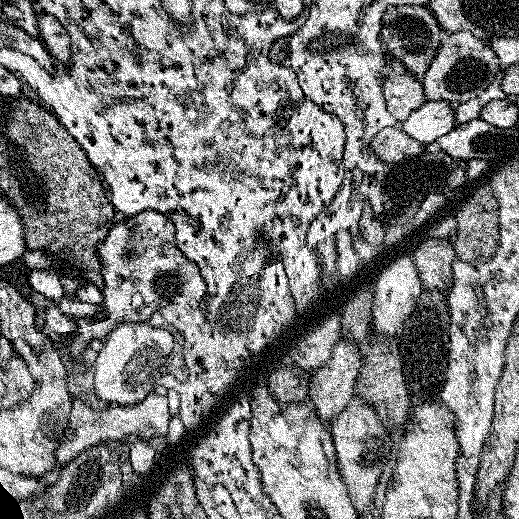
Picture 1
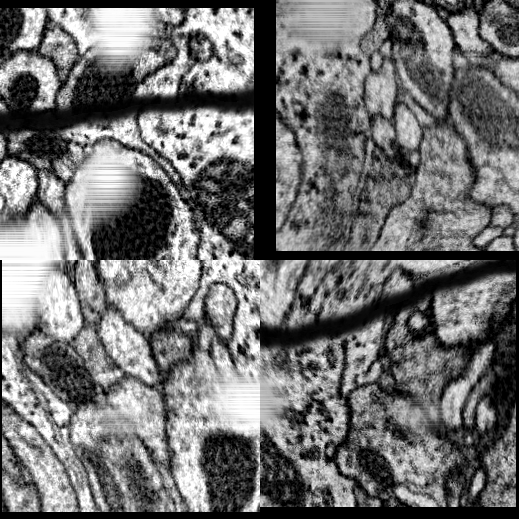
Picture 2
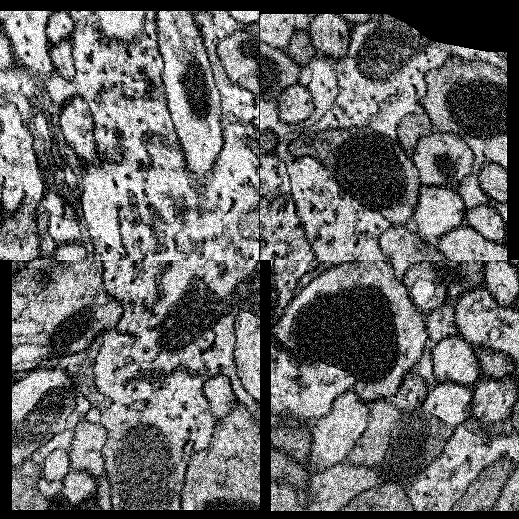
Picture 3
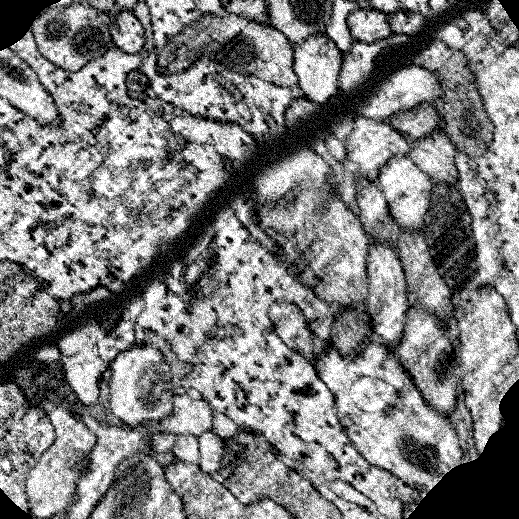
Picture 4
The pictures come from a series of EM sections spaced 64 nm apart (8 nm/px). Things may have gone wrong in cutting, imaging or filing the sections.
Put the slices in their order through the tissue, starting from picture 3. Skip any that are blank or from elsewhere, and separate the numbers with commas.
3, 2, 4, 1

